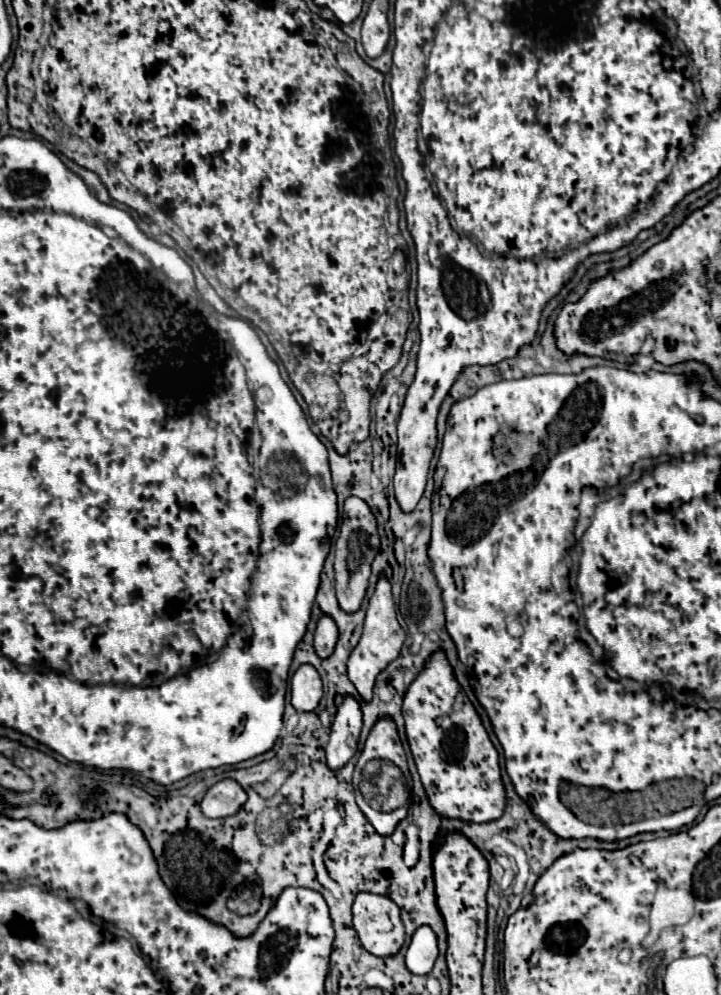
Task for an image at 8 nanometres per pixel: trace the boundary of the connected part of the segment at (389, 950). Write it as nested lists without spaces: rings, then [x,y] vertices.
[[[359,892],[353,902],[353,926],[359,934],[359,940],[367,952],[373,956],[393,956],[405,944],[405,928],[399,918],[399,908],[393,900],[373,892]]]

